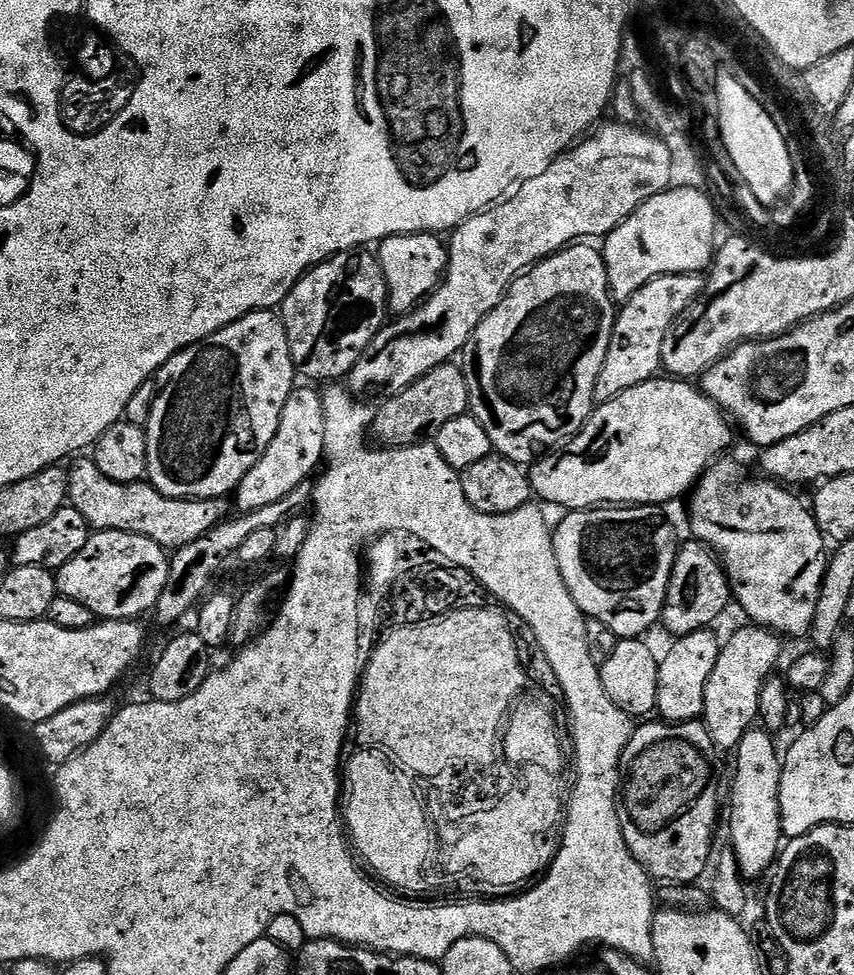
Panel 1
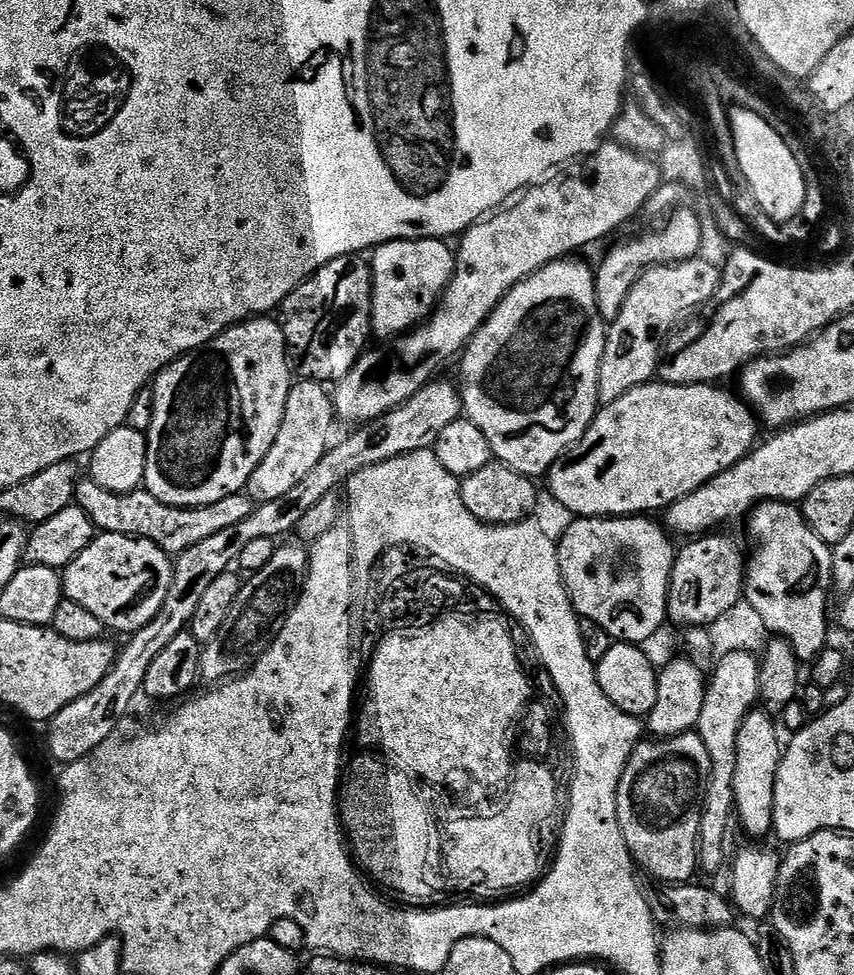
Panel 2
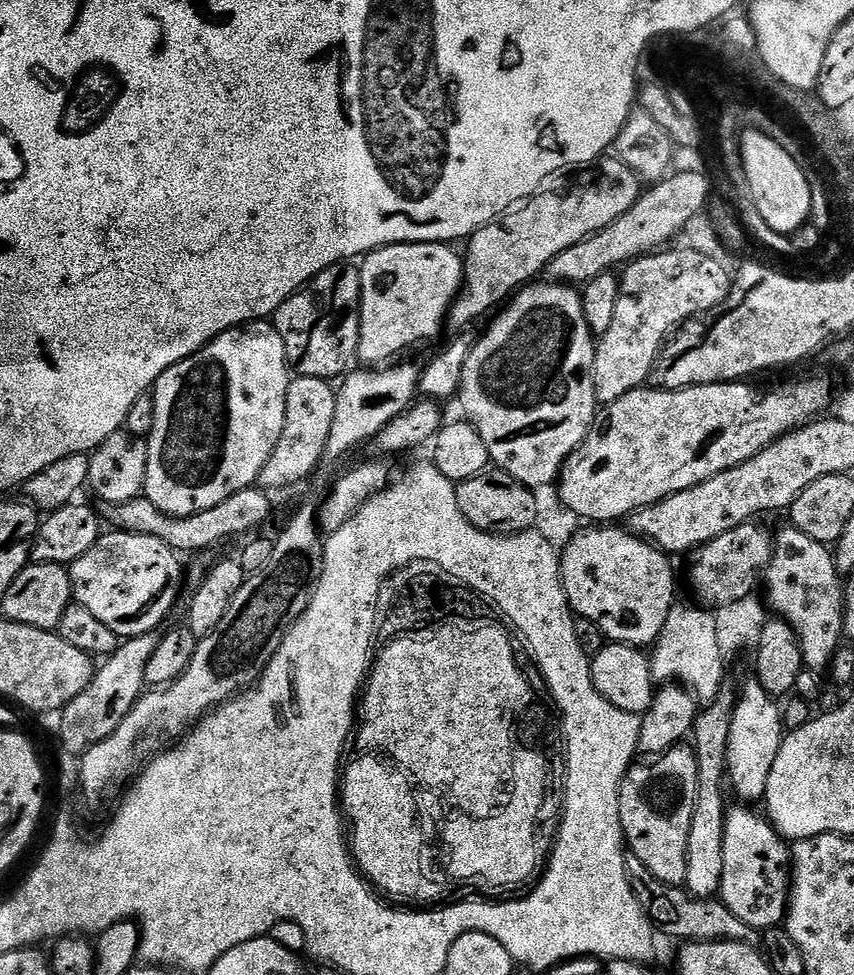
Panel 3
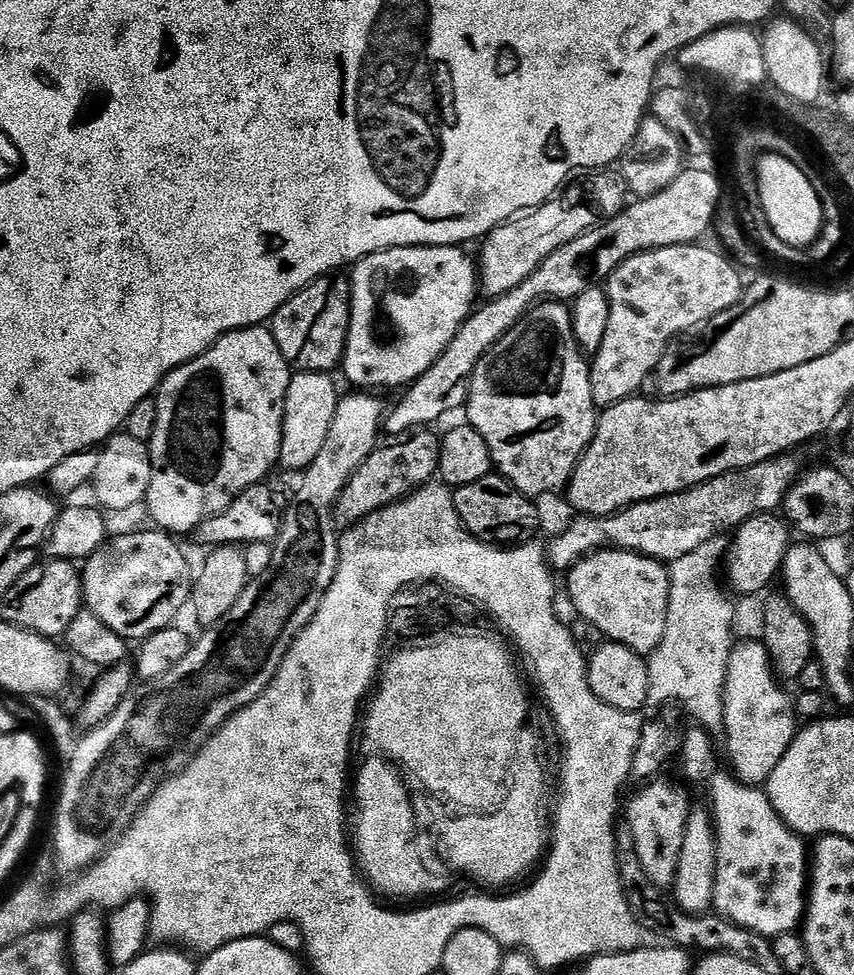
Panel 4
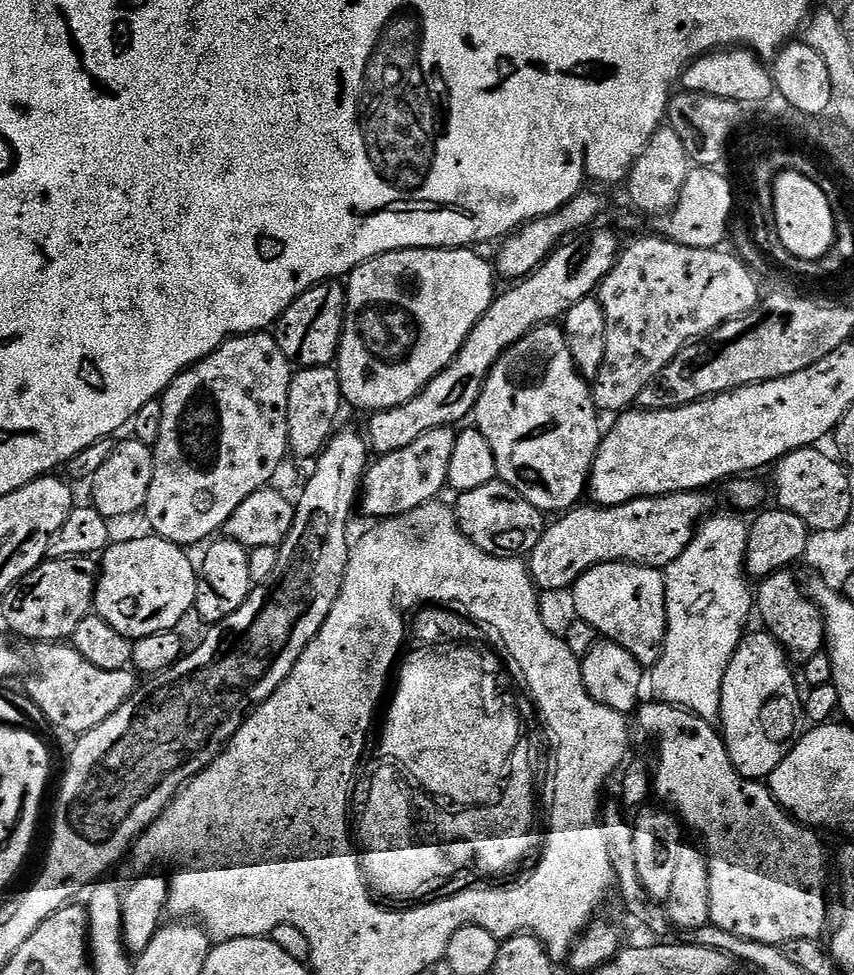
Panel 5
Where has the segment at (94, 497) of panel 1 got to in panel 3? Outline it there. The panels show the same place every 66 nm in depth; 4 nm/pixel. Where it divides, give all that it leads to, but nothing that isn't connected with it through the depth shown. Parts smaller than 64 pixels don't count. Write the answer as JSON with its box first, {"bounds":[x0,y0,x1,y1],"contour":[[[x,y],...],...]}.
{"bounds":[106,486,272,554],"contour":[[[253,486],[246,490],[238,490],[238,494],[230,494],[230,498],[226,498],[226,502],[218,502],[218,506],[210,506],[210,510],[202,510],[193,516],[171,516],[158,510],[158,506],[154,506],[154,502],[141,498],[125,504],[107,505],[106,520],[107,523],[108,520],[112,523],[109,525],[113,529],[158,538],[162,542],[166,542],[166,546],[170,546],[178,554],[185,554],[184,552],[204,554],[207,548],[212,548],[215,544],[222,543],[223,540],[232,540],[235,536],[245,535],[244,537],[247,537],[260,530],[255,530],[255,528],[262,527],[272,516],[272,500],[268,496],[271,495],[265,489]]]}

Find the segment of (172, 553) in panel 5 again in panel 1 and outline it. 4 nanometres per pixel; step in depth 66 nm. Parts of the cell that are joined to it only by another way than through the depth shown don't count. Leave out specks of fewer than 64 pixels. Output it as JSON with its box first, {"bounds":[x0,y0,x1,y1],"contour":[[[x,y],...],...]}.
{"bounds":[55,530,169,621],"contour":[[[96,530],[66,566],[55,569],[56,590],[59,595],[87,606],[100,620],[139,621],[159,602],[166,587],[169,561],[165,548],[142,534]]]}

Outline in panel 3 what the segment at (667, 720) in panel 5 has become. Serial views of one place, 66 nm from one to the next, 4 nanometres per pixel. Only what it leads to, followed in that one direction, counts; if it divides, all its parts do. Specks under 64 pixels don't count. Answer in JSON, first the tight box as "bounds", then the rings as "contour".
{"bounds":[718,807,792,930],"contour":[[[729,807],[726,826],[724,827],[724,861],[722,862],[722,882],[718,898],[733,914],[738,914],[742,922],[751,928],[767,930],[783,925],[788,915],[788,897],[790,895],[790,869],[792,853],[789,841],[785,840],[767,815],[755,812],[755,807]]]}

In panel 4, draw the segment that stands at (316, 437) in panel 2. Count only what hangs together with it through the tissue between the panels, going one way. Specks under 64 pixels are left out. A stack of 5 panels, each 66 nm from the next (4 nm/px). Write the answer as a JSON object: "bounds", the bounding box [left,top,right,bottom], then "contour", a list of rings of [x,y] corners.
{"bounds":[279,372,341,474],"contour":[[[296,372],[293,375],[290,386],[286,390],[286,402],[284,403],[284,441],[280,447],[279,463],[293,468],[296,474],[303,473],[318,458],[322,446],[326,442],[326,434],[330,434],[330,422],[334,422],[336,407],[340,401],[341,389],[336,389],[333,377],[327,372]]]}

